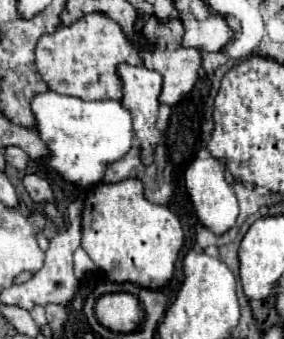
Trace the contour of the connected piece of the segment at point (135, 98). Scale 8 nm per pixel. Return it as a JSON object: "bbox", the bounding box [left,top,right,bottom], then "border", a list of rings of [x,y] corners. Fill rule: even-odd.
{"bbox":[118,65,162,165],"border":[[[118,65],[118,77],[122,81],[122,107],[126,107],[134,115],[134,135],[140,143],[142,151],[142,163],[150,165],[150,157],[154,155],[154,147],[158,145],[162,133],[154,127],[158,117],[158,95],[162,91],[162,77],[156,71],[150,71],[146,67],[132,67],[132,65]]]}

